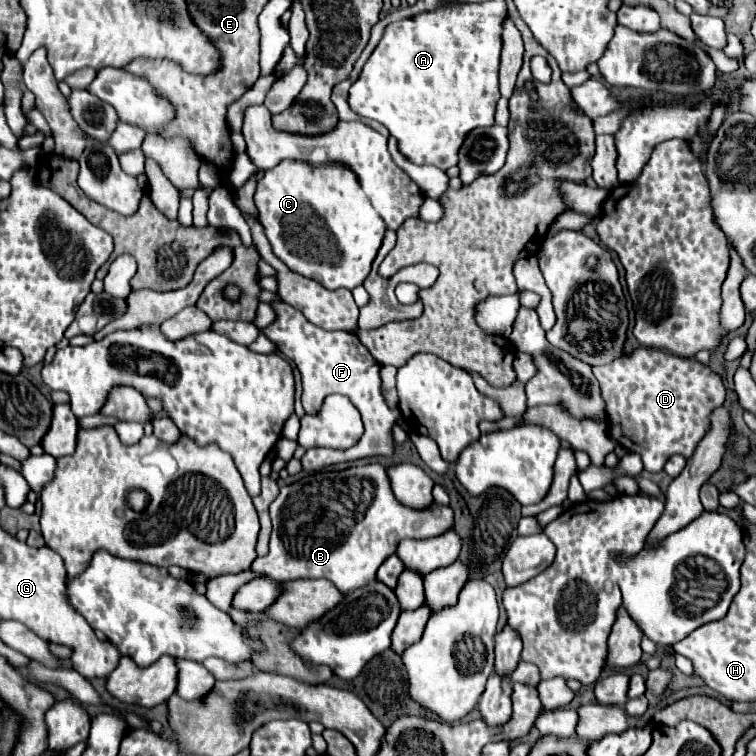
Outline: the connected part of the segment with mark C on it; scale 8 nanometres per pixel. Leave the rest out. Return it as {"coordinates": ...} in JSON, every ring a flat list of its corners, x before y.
{"coordinates":[[282,160,276,168,266,170,256,184,254,204,258,208,260,224,264,226,266,238,272,244,274,254,296,274,316,280,328,290,336,288,356,288,364,282,372,268,378,248,382,246,386,224,376,214,374,206,368,202,368,196,362,192,360,180,356,174,342,162,326,164,308,164,304,160]]}

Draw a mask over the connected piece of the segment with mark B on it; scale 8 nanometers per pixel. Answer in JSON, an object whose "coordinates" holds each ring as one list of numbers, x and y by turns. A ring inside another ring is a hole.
{"coordinates":[[380,464,356,466,332,478,322,478,322,480,318,480,316,476,310,478,306,476,294,484,282,486,278,498,270,506,270,518,272,518,272,536,274,536,270,538,270,552,264,558,256,558,250,568,278,582,288,582,298,578,326,578,342,594,348,594,372,582,376,578,376,570,388,556,396,552,400,540,436,538,452,530,454,526,454,514,450,506,432,504,428,510,420,510,420,512,400,506,390,490,388,474]]}

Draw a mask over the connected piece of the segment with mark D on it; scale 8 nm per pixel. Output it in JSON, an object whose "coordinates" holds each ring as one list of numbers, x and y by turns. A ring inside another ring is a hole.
{"coordinates":[[644,346,634,350,634,354,592,370,608,406,608,434,626,450,638,452,648,472,660,472,664,460,672,454,690,458,700,438,708,432,712,410,722,406,726,396,722,378,704,364]]}

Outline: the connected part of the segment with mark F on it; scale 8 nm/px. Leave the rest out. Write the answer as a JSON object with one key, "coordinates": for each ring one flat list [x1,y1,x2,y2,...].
{"coordinates":[[276,300,270,306,276,312,276,320,262,332,266,334,268,340,276,344,276,348,286,358,290,358,298,366,302,374,302,406,306,414,316,414,322,406,322,400,328,394,344,394,360,410,364,422,364,434,356,446,352,446,350,450,310,448,302,456,302,468,306,472,316,472,340,462,352,462,374,456,388,456,388,458,394,456,392,426,398,422,400,412,396,408,386,406,386,398,382,394,380,364,368,352,368,348,352,332,328,332,310,324,296,308,288,306,284,300]]}

